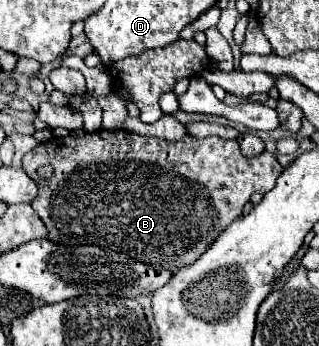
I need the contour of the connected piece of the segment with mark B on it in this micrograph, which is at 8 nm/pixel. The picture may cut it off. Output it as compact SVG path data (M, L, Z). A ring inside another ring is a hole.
M100 129L94 133L86 133L86 135L68 135L64 139L54 137L48 143L40 143L32 151L28 151L22 157L22 167L28 173L28 177L32 177L38 183L38 197L32 201L32 207L38 213L38 217L44 221L44 225L48 227L48 231L50 231L48 239L58 241L58 243L72 243L72 245L114 245L114 249L118 249L120 253L126 253L138 261L156 261L156 265L170 265L176 269L182 269L184 265L190 265L192 261L196 261L206 251L210 241L214 241L214 237L218 237L218 233L222 233L222 229L226 229L226 225L230 225L230 221L234 221L242 215L242 207L250 201L250 195L256 191L266 193L270 187L276 185L276 179L282 173L282 165L276 161L276 157L272 153L264 151L258 157L244 157L240 153L236 139L220 139L220 137L196 139L196 137L188 135L182 141L170 143L170 141L162 141L158 137L142 137L142 135L124 131L124 129L116 129L116 131ZM44 163L54 167L54 175L50 181L42 181L36 173L38 167Z

